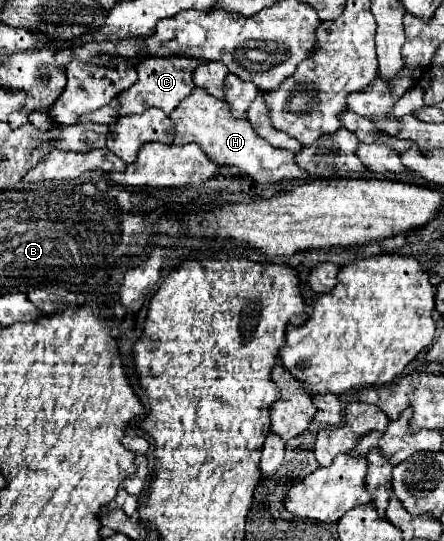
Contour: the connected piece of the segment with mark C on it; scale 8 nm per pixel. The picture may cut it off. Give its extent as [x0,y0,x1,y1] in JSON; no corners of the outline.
[117,56,205,118]

